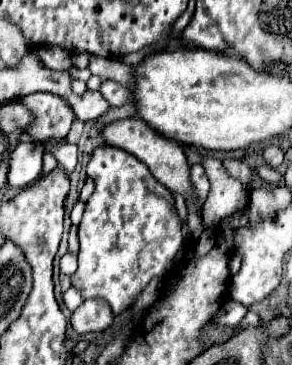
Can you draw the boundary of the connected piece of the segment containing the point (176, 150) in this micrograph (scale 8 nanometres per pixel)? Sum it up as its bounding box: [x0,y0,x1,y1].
[100,117,202,217]

